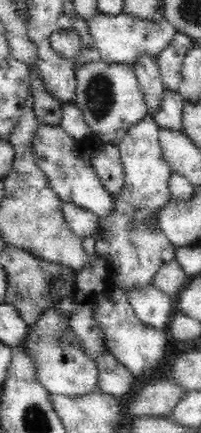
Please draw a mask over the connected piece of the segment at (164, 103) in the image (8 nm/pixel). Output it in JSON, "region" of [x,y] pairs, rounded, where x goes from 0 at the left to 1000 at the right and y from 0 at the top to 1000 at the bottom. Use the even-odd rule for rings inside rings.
{"region":[[[811,199],[806,210],[786,215],[786,238],[756,252],[731,247],[726,261],[791,293],[905,298],[896,242],[905,242],[905,219]]]}

